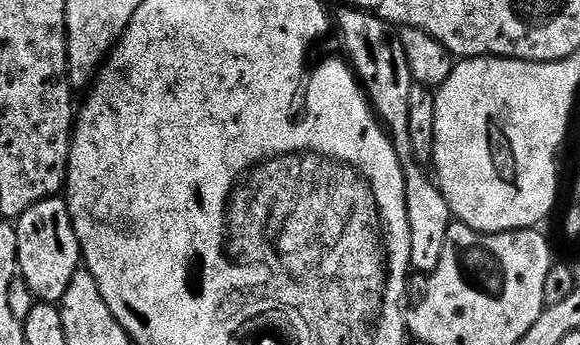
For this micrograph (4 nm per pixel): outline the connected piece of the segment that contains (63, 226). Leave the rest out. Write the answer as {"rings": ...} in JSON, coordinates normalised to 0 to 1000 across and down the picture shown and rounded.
{"rings":[[[110,574],[76,577],[28,638],[33,687],[33,797],[43,809],[57,861],[72,878],[103,881],[116,826],[141,771],[140,713]]]}

